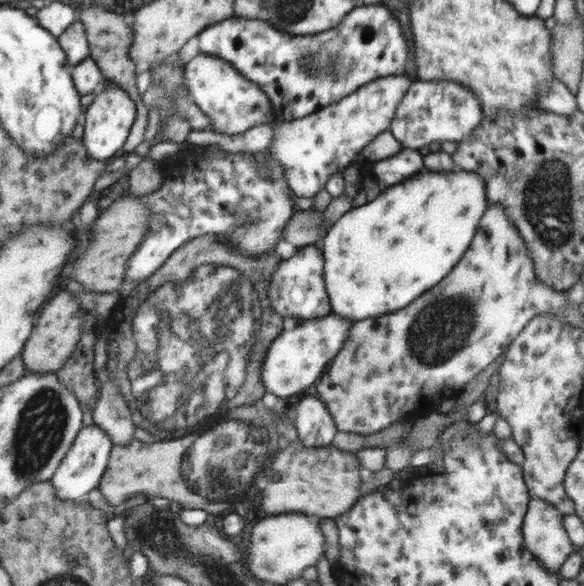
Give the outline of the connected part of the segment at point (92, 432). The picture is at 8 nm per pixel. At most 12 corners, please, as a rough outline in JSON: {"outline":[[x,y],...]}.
{"outline":[[98,424],[84,426],[53,487],[78,501],[99,489],[114,442]]}

